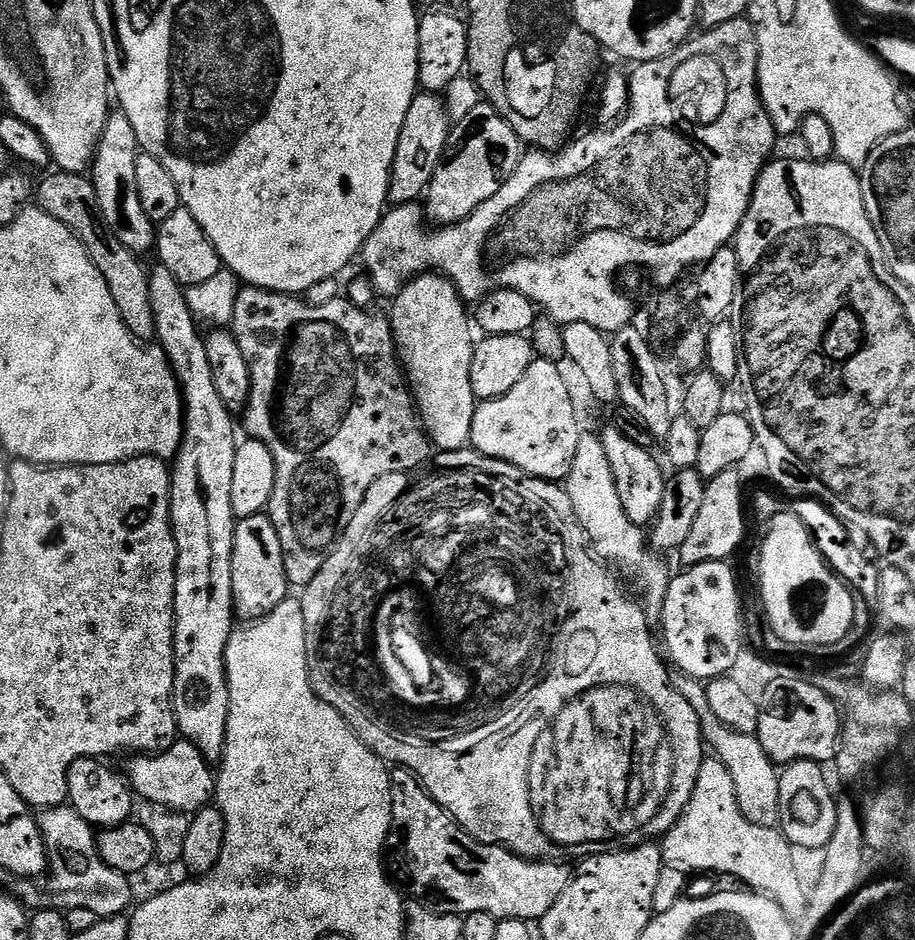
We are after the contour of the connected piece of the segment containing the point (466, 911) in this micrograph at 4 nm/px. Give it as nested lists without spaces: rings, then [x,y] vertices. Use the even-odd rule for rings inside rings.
[[[393,767],[391,773],[392,785],[390,786],[390,802],[392,803],[392,827],[395,835],[400,835],[400,848],[404,851],[404,864],[408,867],[409,874],[412,875],[412,892],[416,895],[413,897],[426,902],[428,907],[435,908],[438,912],[449,912],[455,916],[466,917],[475,912],[481,912],[482,914],[490,914],[499,921],[526,920],[529,922],[539,922],[539,920],[548,913],[550,906],[554,906],[554,902],[558,902],[558,898],[562,898],[562,894],[568,888],[568,883],[572,881],[574,875],[573,869],[568,869],[564,864],[551,864],[548,860],[524,860],[528,858],[513,852],[510,848],[503,847],[499,844],[483,844],[482,842],[478,842],[469,832],[465,832],[444,809],[440,808],[438,802],[434,802],[434,798],[421,786],[415,776],[406,769],[398,767]]]

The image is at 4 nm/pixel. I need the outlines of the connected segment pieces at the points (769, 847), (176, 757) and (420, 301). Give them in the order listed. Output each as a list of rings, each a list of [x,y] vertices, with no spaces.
[[[718,758],[702,762],[690,806],[662,837],[662,851],[665,865],[687,874],[721,872],[724,876],[737,876],[744,883],[741,885],[778,902],[793,922],[800,921],[807,912],[810,892],[800,881],[794,846],[780,828],[758,826],[745,818],[734,792],[734,778]]]
[[[177,739],[164,752],[136,754],[129,760],[132,761],[128,764],[126,779],[141,801],[185,814],[195,814],[213,803],[217,773],[210,761],[188,740]]]
[[[425,274],[417,276],[415,280],[411,280],[411,282],[408,283],[397,296],[395,296],[391,301],[391,304],[392,312],[390,311],[390,319],[392,321],[392,337],[396,339],[396,355],[412,389],[412,394],[418,409],[418,415],[420,417],[420,423],[423,424],[424,430],[428,434],[431,447],[440,452],[456,452],[460,448],[469,447],[472,438],[472,419],[476,413],[476,406],[478,403],[474,390],[470,386],[470,362],[472,361],[472,349],[474,347],[472,328],[474,332],[474,324],[470,319],[470,312],[467,312],[469,309],[466,307],[465,301],[460,298],[460,291],[452,285],[452,281],[446,276],[441,276],[439,274]]]

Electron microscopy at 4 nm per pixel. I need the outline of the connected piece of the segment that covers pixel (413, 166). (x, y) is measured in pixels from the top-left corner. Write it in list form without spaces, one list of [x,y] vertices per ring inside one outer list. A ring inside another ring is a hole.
[[[417,94],[410,102],[410,110],[406,110],[402,134],[398,134],[398,150],[394,150],[388,187],[389,205],[414,204],[427,193],[434,178],[434,170],[438,170],[440,159],[444,157],[449,131],[450,121],[445,97],[440,94]]]

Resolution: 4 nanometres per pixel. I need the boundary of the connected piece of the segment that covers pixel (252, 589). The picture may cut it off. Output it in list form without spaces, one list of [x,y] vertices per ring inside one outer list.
[[[267,514],[237,520],[232,551],[232,577],[234,598],[232,606],[241,621],[255,622],[269,616],[282,601],[289,599],[290,585],[286,578],[286,562],[278,530],[274,530],[272,517]]]

